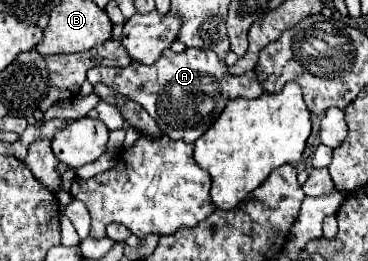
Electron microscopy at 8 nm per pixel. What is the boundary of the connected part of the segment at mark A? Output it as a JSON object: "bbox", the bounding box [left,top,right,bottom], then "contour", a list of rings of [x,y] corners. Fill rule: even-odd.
{"bbox":[87,48,265,144],"contour":[[[185,48],[181,54],[165,50],[151,66],[137,62],[131,62],[127,68],[95,66],[87,72],[87,80],[91,84],[105,84],[115,92],[139,102],[169,138],[185,140],[189,144],[193,144],[219,118],[231,100],[259,98],[265,92],[253,70],[243,76],[231,76],[227,66],[217,60],[215,52],[205,48]],[[167,116],[175,118],[177,124],[167,124]]]}

